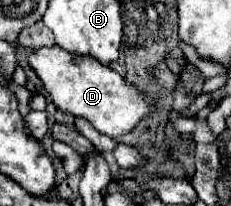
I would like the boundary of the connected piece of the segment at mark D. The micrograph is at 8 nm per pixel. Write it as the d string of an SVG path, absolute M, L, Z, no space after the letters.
M54 45L30 51L26 61L42 81L44 89L50 93L56 109L86 119L94 129L108 137L118 137L132 131L134 125L138 125L142 117L150 113L150 105L134 87L130 87L116 71L104 67L92 57L76 57Z

